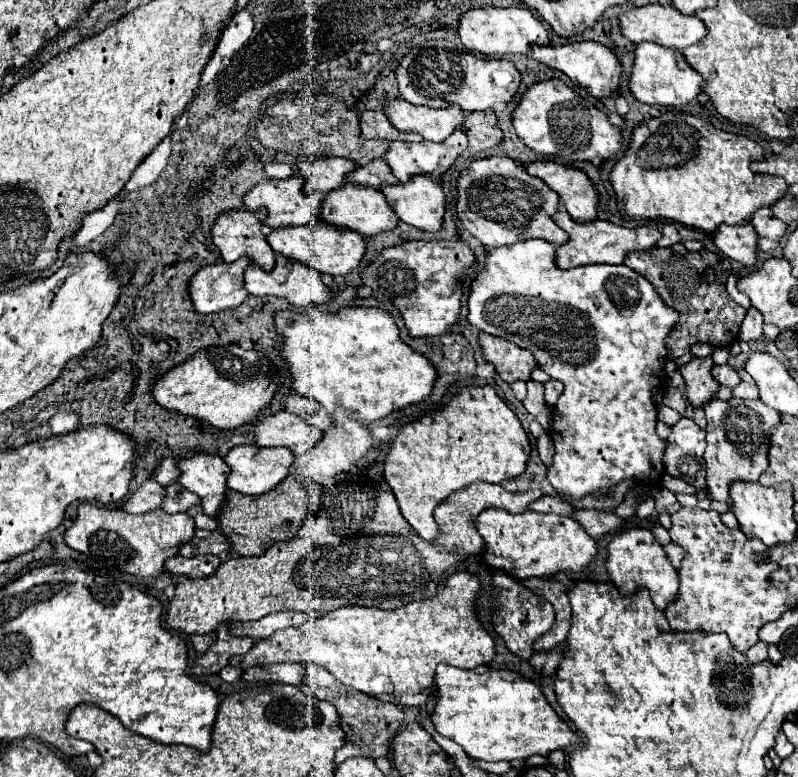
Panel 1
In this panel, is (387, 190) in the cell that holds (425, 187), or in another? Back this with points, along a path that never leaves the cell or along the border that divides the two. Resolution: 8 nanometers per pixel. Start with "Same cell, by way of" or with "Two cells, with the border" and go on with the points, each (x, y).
Same cell, by way of (406, 193)

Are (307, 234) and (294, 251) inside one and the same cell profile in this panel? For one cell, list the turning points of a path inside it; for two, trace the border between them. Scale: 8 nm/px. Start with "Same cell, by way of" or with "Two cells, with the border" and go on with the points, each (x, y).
Same cell, by way of (296, 234)

